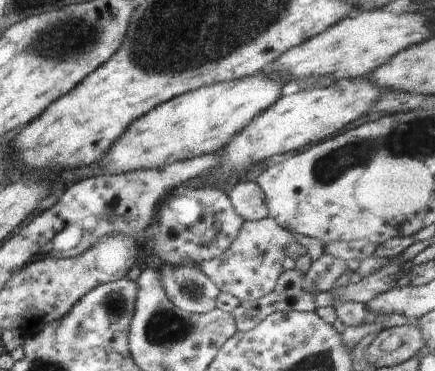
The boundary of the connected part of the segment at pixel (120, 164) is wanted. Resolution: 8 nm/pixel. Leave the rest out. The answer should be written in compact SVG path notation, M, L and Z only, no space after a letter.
M260 72L240 80L203 86L171 98L130 123L109 151L103 154L102 173L119 175L140 169L161 169L176 161L220 151L239 130L278 100L283 86L279 75L270 77Z

